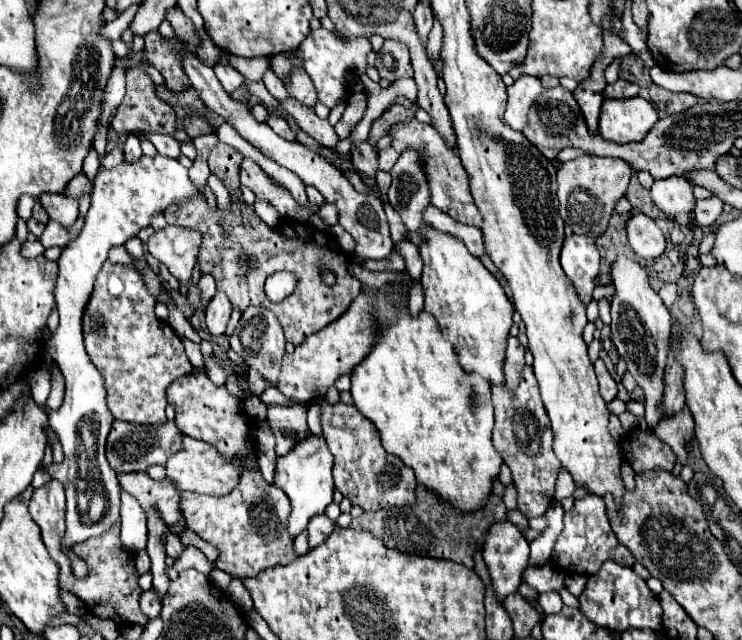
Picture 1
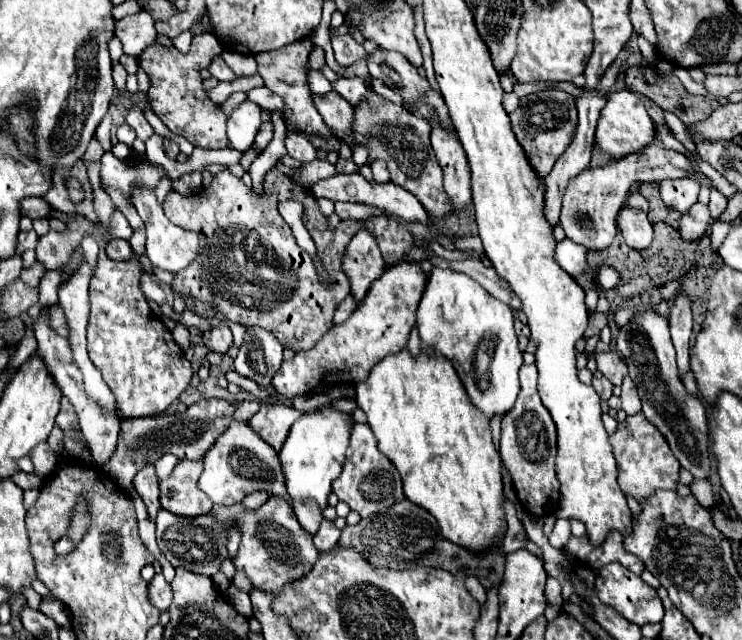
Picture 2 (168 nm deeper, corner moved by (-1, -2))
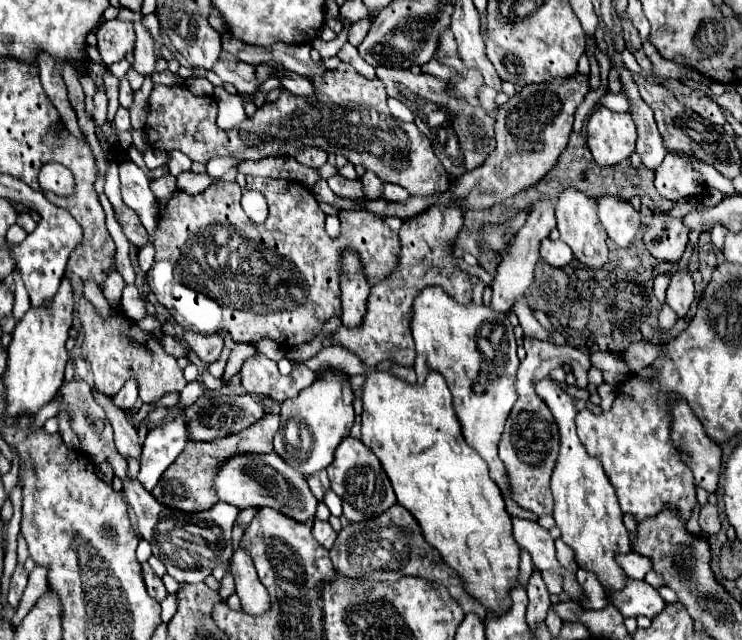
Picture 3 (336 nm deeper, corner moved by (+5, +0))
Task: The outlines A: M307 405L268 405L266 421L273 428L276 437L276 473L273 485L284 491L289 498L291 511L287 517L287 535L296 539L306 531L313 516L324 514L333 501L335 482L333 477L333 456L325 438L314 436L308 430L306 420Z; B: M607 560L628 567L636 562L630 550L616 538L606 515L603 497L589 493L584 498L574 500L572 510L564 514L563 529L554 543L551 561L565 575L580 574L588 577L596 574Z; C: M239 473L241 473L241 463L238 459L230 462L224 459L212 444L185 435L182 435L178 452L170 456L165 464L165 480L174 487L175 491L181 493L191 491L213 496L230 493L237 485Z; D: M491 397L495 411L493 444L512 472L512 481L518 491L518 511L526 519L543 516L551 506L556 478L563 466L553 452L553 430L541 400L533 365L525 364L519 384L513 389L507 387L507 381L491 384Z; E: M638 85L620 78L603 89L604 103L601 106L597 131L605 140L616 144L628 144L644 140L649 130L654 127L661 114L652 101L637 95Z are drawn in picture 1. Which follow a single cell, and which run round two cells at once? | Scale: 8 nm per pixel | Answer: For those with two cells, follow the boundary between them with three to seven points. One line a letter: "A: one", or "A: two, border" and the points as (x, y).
A: two, border (309, 432), (305, 440), (299, 442), (283, 456), (278, 457)
B: one
C: one
D: one
E: two, border (637, 95), (625, 98), (604, 99)

